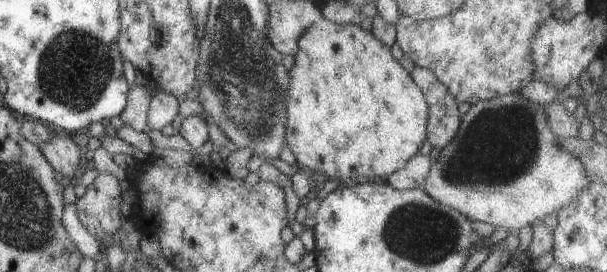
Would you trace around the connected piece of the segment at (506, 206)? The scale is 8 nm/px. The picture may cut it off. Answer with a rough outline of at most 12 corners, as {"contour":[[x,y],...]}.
{"contour":[[518,91],[471,104],[426,196],[508,233],[589,184]]}

